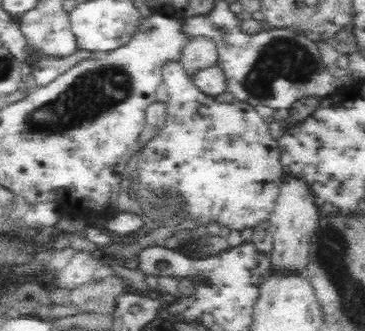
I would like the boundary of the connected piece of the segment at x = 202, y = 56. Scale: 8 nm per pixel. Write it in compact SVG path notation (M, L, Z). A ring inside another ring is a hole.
M193 35L184 47L179 61L185 69L195 73L197 69L216 65L218 59L218 45L210 35Z

